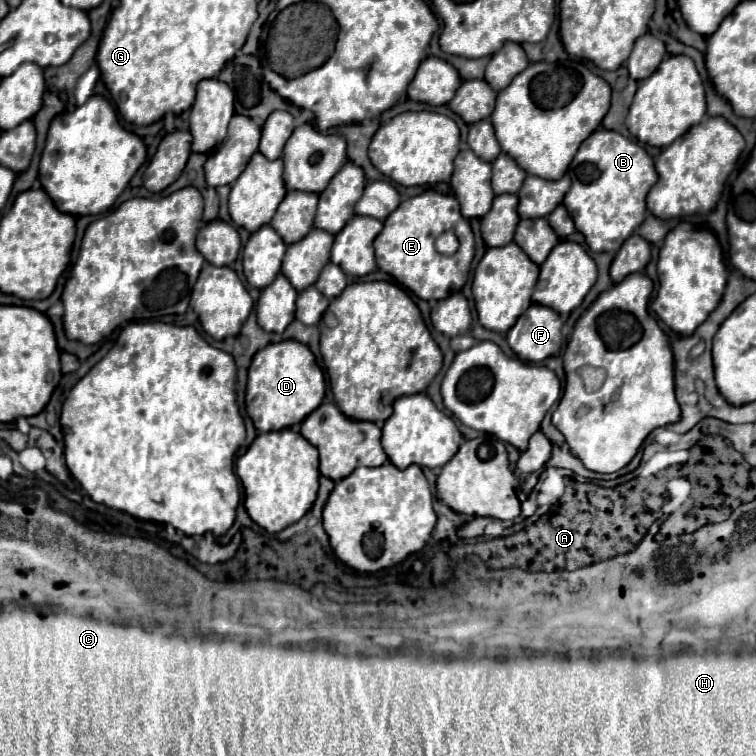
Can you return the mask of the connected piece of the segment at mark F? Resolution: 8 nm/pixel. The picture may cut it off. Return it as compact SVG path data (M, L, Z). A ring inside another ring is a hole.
M532 303L506 337L508 345L520 359L540 363L546 357L560 353L562 319L550 307Z

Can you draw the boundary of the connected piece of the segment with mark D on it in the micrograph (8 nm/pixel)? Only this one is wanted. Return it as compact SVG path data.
M284 339L280 343L270 343L260 349L248 369L248 387L246 387L246 413L254 421L254 427L262 433L288 429L296 423L302 423L324 397L324 373L316 365L312 351L294 339Z

